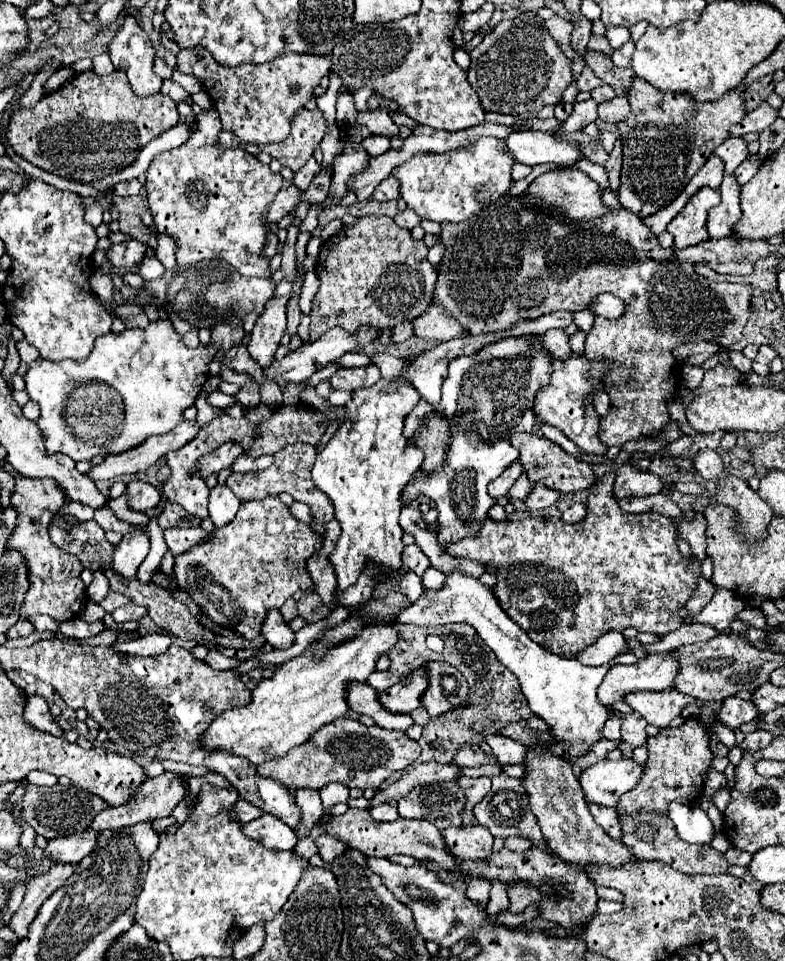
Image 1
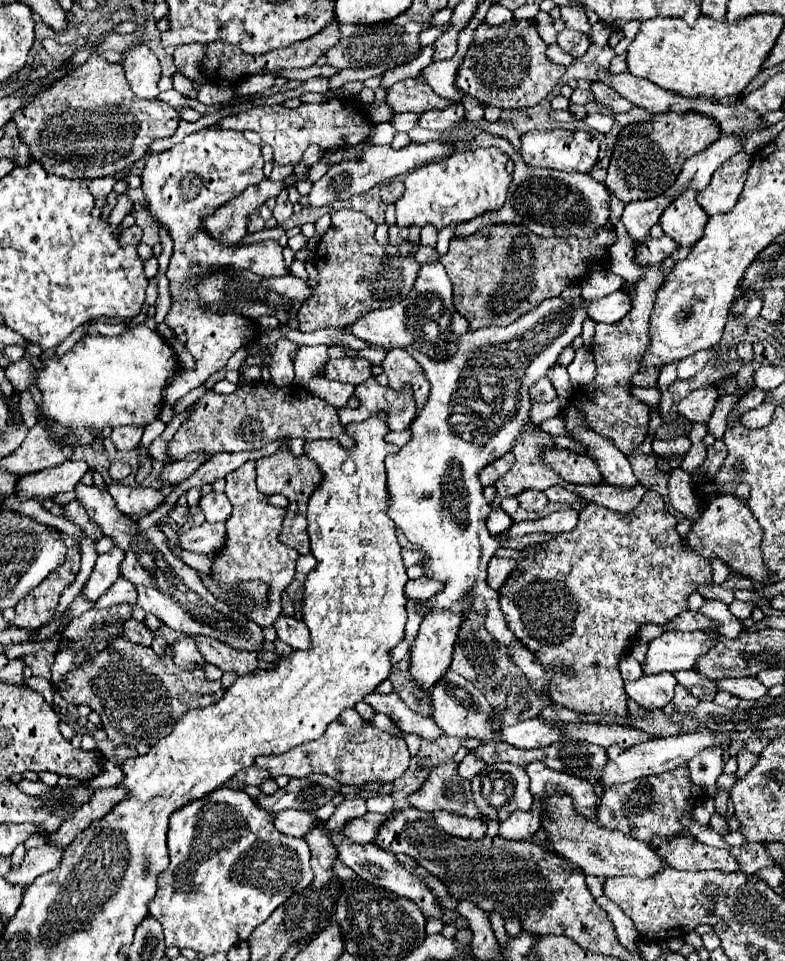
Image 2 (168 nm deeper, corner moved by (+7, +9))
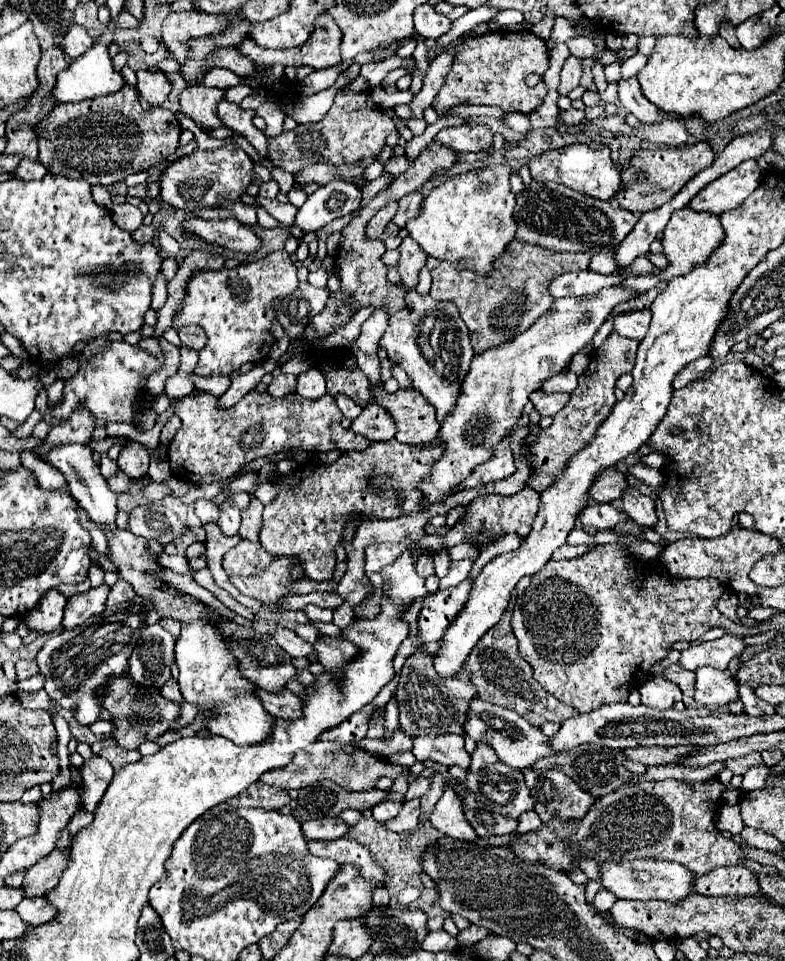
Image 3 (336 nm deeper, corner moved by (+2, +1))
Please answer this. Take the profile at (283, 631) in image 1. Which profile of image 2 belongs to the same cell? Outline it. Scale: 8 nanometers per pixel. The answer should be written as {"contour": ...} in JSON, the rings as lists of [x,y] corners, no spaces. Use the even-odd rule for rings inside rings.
{"contour":[[[280,616],[274,622],[274,628],[278,632],[278,638],[292,646],[294,650],[308,650],[310,648],[310,630],[302,620],[290,618],[290,616]]]}

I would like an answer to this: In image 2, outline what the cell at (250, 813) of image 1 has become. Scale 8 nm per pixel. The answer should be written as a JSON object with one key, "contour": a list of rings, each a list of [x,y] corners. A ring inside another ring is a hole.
{"contour":[[[314,772],[304,778],[292,778],[286,788],[280,788],[272,796],[260,796],[258,804],[268,808],[268,812],[282,812],[282,810],[316,810],[324,804],[332,802],[332,798],[340,792],[340,782],[322,774]]]}

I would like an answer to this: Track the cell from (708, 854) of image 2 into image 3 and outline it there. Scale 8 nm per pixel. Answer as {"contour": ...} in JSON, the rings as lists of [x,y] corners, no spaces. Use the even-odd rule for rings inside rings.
{"contour":[[[713,868],[705,876],[695,876],[693,890],[705,896],[761,896],[757,876],[743,868]]]}

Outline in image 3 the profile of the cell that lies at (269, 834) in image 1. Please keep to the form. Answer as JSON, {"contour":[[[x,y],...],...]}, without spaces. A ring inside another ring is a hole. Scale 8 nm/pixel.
{"contour":[[[319,818],[319,820],[309,820],[309,822],[301,822],[301,832],[305,836],[305,840],[333,840],[343,836],[349,830],[349,826],[345,822],[341,822],[339,818]]]}

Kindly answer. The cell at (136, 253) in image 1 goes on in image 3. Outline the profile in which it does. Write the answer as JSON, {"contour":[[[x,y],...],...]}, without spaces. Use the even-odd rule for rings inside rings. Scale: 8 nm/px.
{"contour":[[[141,226],[139,230],[135,230],[133,234],[133,240],[135,242],[139,242],[139,244],[149,244],[153,238],[155,238],[155,234],[153,234],[153,228],[151,226]]]}

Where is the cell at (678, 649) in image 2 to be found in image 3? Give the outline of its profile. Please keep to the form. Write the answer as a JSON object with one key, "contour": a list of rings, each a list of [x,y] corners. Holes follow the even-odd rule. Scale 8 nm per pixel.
{"contour":[[[725,634],[723,638],[693,644],[687,650],[681,650],[679,664],[685,670],[697,670],[701,666],[713,666],[717,670],[727,670],[727,664],[733,658],[739,658],[745,648],[745,642],[739,636]]]}

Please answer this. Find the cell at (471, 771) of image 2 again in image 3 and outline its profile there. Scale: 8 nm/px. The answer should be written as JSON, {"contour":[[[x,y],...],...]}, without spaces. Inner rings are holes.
{"contour":[[[477,744],[475,752],[471,754],[471,766],[469,766],[469,770],[479,772],[479,770],[483,770],[489,764],[495,764],[495,762],[497,762],[497,754],[487,744]]]}

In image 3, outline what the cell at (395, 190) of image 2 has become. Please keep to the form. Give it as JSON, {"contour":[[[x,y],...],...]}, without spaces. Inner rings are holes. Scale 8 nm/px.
{"contour":[[[411,192],[411,194],[407,194],[407,196],[403,196],[403,198],[399,200],[399,208],[397,208],[397,214],[395,214],[395,218],[393,218],[393,222],[395,222],[399,228],[403,228],[403,226],[407,224],[407,220],[411,220],[411,218],[417,216],[421,198],[423,198],[423,196],[421,196],[419,192]]]}

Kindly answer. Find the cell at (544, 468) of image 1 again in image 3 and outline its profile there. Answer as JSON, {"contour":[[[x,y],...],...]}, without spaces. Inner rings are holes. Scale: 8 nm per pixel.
{"contour":[[[607,468],[601,476],[597,476],[597,480],[593,480],[593,488],[589,488],[589,498],[593,498],[595,502],[615,502],[617,498],[621,498],[625,486],[625,474],[615,468]]]}

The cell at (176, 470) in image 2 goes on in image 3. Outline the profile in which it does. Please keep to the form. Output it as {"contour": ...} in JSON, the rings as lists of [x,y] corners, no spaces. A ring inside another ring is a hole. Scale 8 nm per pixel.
{"contour":[[[151,482],[143,492],[149,502],[157,502],[157,500],[163,500],[169,496],[169,488],[165,488],[165,484],[157,484],[157,482]]]}

